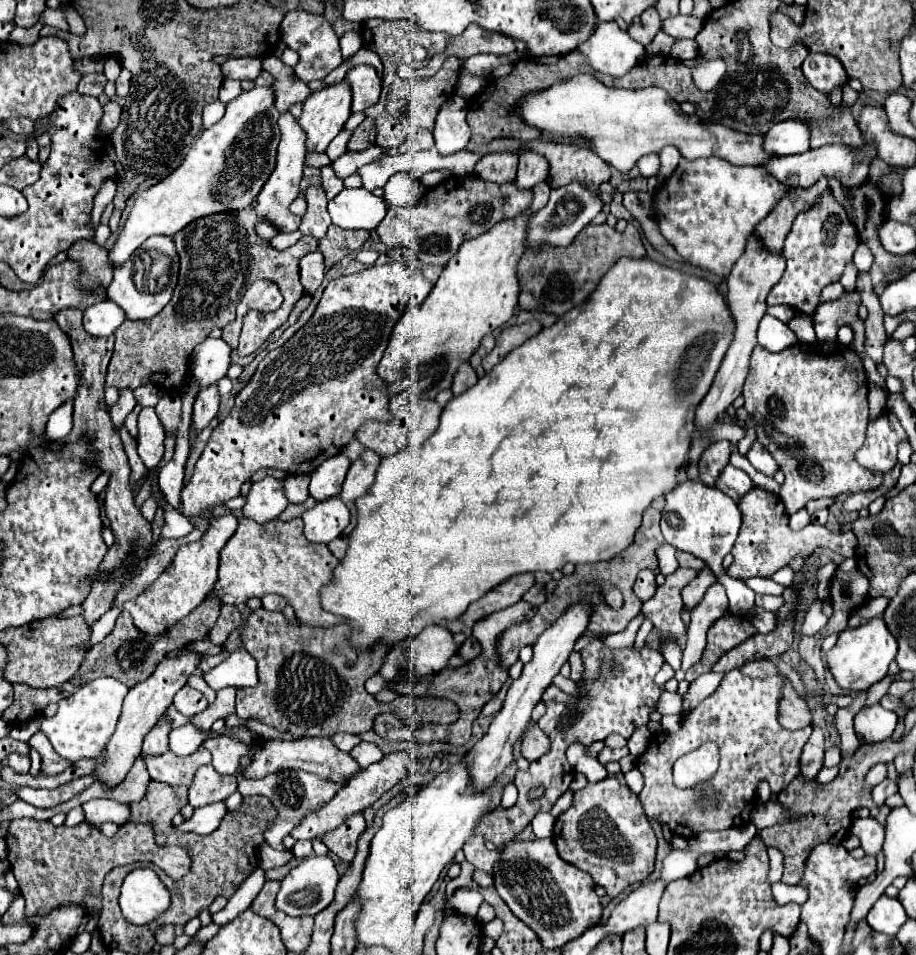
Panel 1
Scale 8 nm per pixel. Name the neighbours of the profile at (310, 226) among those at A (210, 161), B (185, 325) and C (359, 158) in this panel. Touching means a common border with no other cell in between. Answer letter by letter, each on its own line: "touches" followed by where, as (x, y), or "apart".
A: apart
B: touches (311, 236)
C: apart

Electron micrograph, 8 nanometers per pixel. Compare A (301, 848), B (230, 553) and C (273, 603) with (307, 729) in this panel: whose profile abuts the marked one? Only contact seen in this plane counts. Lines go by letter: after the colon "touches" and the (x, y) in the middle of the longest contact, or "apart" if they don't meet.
A: apart
B: touches (317, 625)
C: touches (271, 611)

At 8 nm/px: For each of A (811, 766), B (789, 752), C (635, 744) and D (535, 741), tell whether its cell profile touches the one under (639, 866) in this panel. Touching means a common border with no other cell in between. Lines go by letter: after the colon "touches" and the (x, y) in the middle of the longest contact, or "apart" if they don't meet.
A: apart
B: touches (642, 807)
C: apart
D: apart

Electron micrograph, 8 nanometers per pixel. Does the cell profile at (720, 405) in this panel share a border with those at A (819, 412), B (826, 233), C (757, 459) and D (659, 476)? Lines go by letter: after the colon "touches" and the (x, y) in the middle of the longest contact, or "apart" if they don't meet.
A: touches (748, 370)
B: touches (780, 278)
C: apart
D: touches (720, 362)

